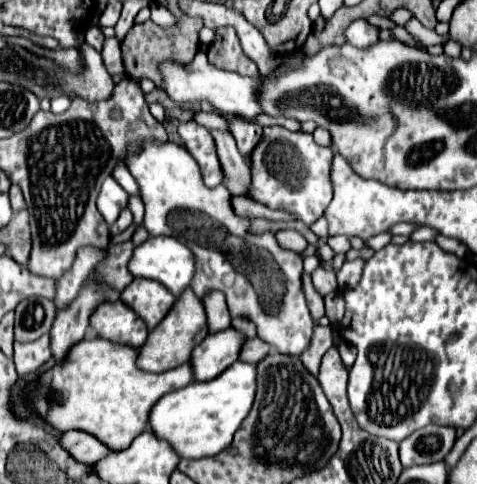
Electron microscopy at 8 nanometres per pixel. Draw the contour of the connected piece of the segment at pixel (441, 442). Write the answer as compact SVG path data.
M430 425L414 431L400 443L400 461L404 467L444 461L456 441L452 427Z

